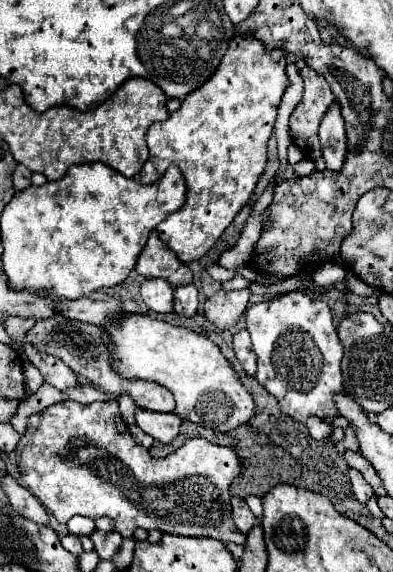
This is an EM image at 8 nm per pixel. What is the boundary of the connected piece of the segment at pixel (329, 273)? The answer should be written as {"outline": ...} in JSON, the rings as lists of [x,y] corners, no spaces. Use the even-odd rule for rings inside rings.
{"outline":[[[328,262],[324,266],[320,266],[316,270],[316,274],[312,276],[312,280],[318,286],[334,286],[334,284],[346,284],[348,278],[348,270],[342,264],[336,262]]]}

